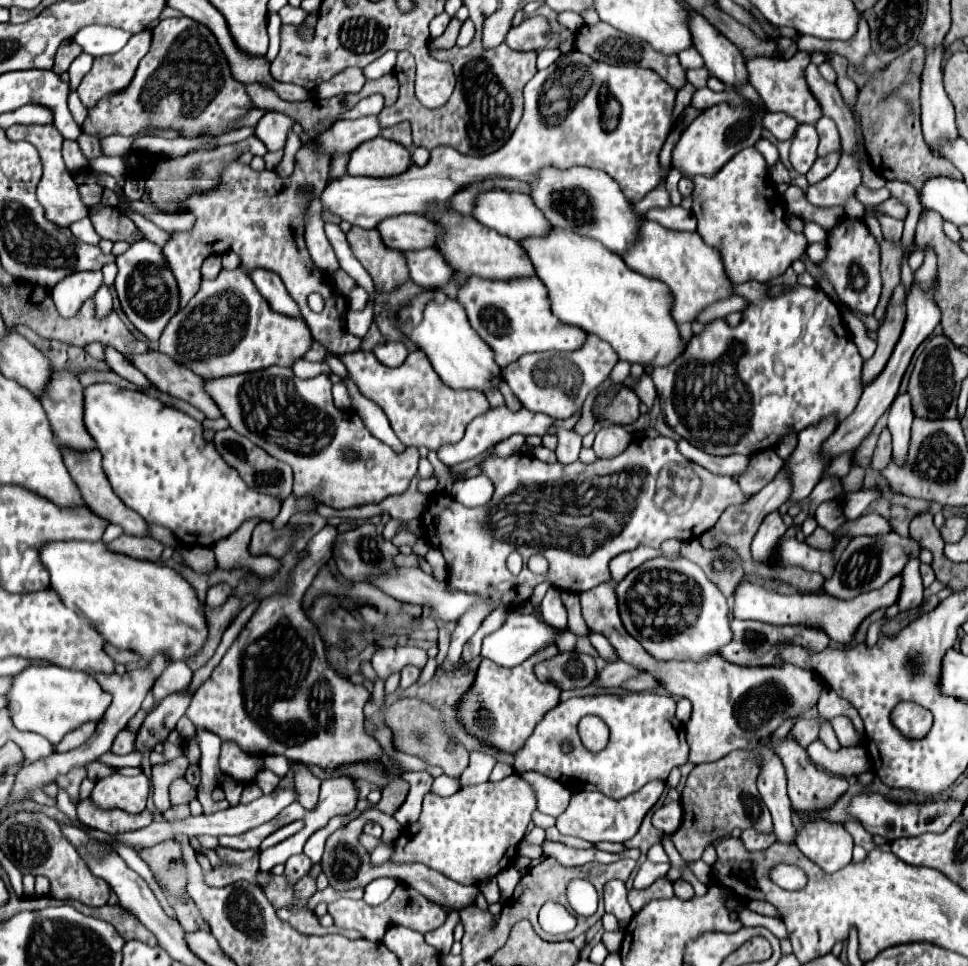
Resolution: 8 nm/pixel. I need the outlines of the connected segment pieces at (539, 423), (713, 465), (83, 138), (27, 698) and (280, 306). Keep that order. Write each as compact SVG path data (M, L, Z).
M496 407L496 409L490 409L488 413L476 417L468 429L466 429L466 435L462 437L462 441L458 441L456 445L444 445L440 451L438 451L438 457L440 461L444 461L446 465L454 467L458 463L464 463L464 461L470 461L470 459L476 459L484 453L484 449L488 449L490 445L496 445L504 439L508 439L510 435L514 433L522 433L522 435L538 435L538 437L544 437L548 433L548 429L554 427L554 419L544 415L544 413L532 413L528 409L522 409L518 413L512 413L508 407Z
M680 439L678 441L680 445L680 453L702 465L704 469L708 469L710 473L716 473L716 475L730 475L730 477L736 477L736 475L742 475L746 469L748 469L748 463L750 463L750 457L744 457L744 455L736 455L736 457L712 457L700 449L696 449L694 445L690 445L688 441Z
M82 133L82 135L78 137L78 145L80 145L80 149L82 149L82 153L84 153L84 157L86 157L88 161L104 155L98 137L92 137L92 135L88 135L88 133Z
M28 667L14 677L12 689L8 691L8 711L16 725L22 731L34 731L46 737L52 745L62 741L66 733L78 729L80 725L94 721L98 723L111 704L112 696L104 691L90 675L64 669L64 667Z
M254 269L250 273L250 277L252 277L254 285L258 287L260 295L270 303L270 307L276 313L282 313L282 315L288 315L288 317L294 317L294 319L302 319L296 301L288 295L282 279L274 271Z

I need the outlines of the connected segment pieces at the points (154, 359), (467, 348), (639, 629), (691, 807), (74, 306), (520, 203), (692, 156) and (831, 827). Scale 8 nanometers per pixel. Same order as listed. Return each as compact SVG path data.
M148 351L136 357L128 357L136 369L140 369L148 381L172 397L184 399L198 407L208 419L220 419L222 411L214 399L204 391L204 379L192 373L188 367L178 365L160 351Z
M426 291L406 305L398 317L398 329L424 349L432 367L448 387L476 389L482 393L500 387L502 369L494 361L494 351L486 341L480 341L480 335L470 327L466 309L458 301L448 299L442 291Z
M650 559L628 573L616 585L616 593L624 627L656 659L702 661L732 641L732 615L726 597L688 559Z
M730 753L720 761L696 765L692 769L682 791L684 795L680 797L684 809L682 825L672 835L678 853L686 861L700 861L704 849L714 841L728 837L732 829L756 829L758 833L772 833L772 817L760 799L756 777L758 763L754 753Z
M102 271L72 273L50 289L54 305L62 317L72 317L80 305L90 299L102 285Z
M488 191L482 193L476 199L474 207L474 219L478 219L482 225L498 231L500 235L506 235L514 241L524 241L532 237L546 237L552 229L552 223L544 217L544 213L534 205L530 195L522 193L510 193L510 191Z
M720 103L714 107L704 109L682 133L680 141L672 149L672 167L678 169L684 177L714 177L726 161L730 161L740 149L752 147L760 139L762 131L762 107L748 109L748 107L730 107L728 103Z
M808 823L798 831L796 845L826 873L836 873L852 861L852 837L838 823Z

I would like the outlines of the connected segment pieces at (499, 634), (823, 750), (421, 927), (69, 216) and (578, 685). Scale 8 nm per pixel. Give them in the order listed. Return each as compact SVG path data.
M512 613L508 615L506 623L494 631L492 635L488 635L482 643L482 657L488 657L492 661L496 661L502 667L514 667L520 665L522 661L526 661L528 657L532 657L534 653L542 651L548 645L556 645L556 641L564 635L566 629L558 629L542 619L536 619L534 615L520 615L520 613Z
M817 739L806 750L817 765L842 777L858 775L860 771L870 769L870 757L864 747L842 747L838 751L831 751Z
M398 883L394 893L384 903L380 903L378 907L370 907L366 903L352 903L352 899L338 899L338 901L328 905L328 913L334 917L336 927L356 929L368 941L382 941L384 933L392 925L404 925L404 927L410 927L414 931L428 933L428 931L438 929L438 925L442 925L448 917L448 913L442 911L440 905L436 905L432 901L424 901L424 897L416 897L414 891L404 883Z
M12 125L12 127L8 127L6 135L8 135L10 141L30 141L32 145L36 145L36 149L40 153L44 173L42 173L42 179L38 183L38 201L44 207L48 221L52 221L52 223L56 223L60 227L68 227L74 221L80 221L80 219L90 215L88 207L84 205L84 201L80 197L74 175L66 169L66 165L62 161L60 149L62 149L64 139L62 139L58 129L54 129L52 125L30 125L30 127L28 125Z
M558 653L556 657L536 665L540 681L556 683L560 689L582 689L598 677L596 661L584 653Z

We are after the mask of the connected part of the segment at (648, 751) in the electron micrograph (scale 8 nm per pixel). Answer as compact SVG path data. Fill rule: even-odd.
M604 693L574 697L550 709L516 755L514 771L520 773L534 769L546 777L558 779L572 793L592 787L618 801L636 793L654 779L666 781L670 771L686 761L688 745L684 737L684 723L678 723L676 719L676 701L672 697L658 693ZM584 715L598 715L610 727L610 741L600 753L590 753L580 743L578 721ZM562 743L570 743L572 751L564 753Z

